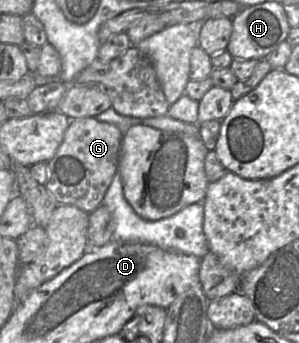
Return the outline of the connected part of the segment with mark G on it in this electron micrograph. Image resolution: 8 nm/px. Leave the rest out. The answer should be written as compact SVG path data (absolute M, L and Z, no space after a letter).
M95 117L70 120L61 145L54 157L47 163L48 178L44 186L58 205L75 206L90 214L102 204L103 198L118 170L123 135L114 124L97 121Z

